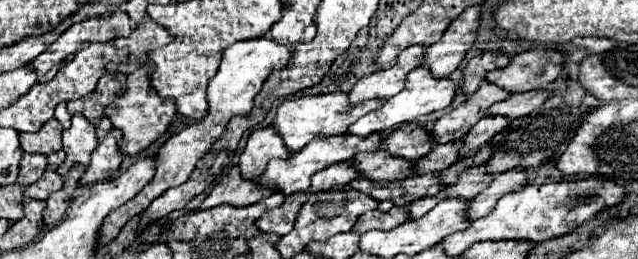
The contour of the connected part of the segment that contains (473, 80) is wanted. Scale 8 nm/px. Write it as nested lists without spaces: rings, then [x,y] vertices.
[[[494,51],[494,53],[480,53],[476,57],[470,59],[466,71],[464,71],[464,91],[468,95],[476,93],[480,83],[486,79],[486,73],[488,71],[494,71],[494,69],[500,69],[500,67],[506,67],[510,63],[510,57],[506,53],[500,53],[500,51]]]

